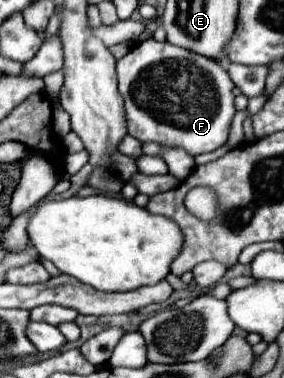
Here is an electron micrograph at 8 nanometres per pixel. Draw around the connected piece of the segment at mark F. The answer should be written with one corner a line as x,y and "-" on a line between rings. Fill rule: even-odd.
148,38
116,62
118,89
124,98
128,134
164,148
182,148
190,156
212,152
226,144
236,114
234,82
222,62
202,58
192,50

